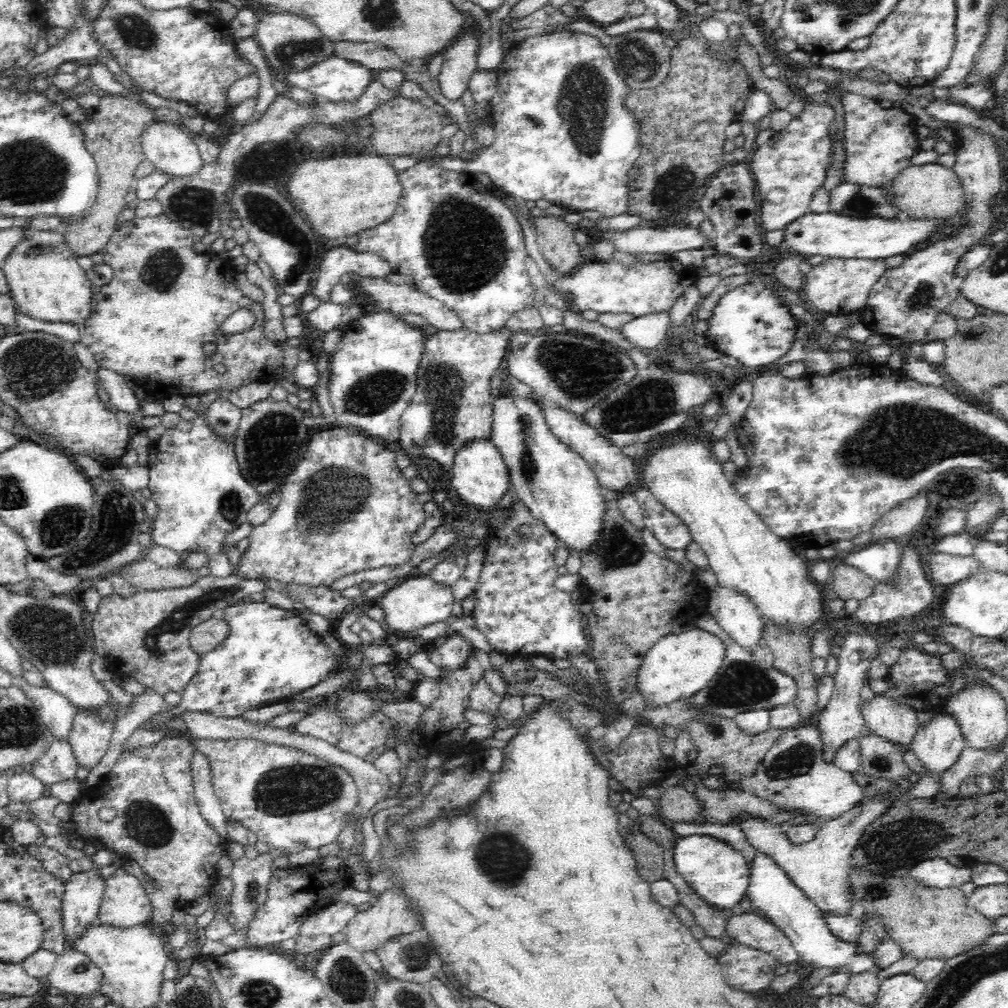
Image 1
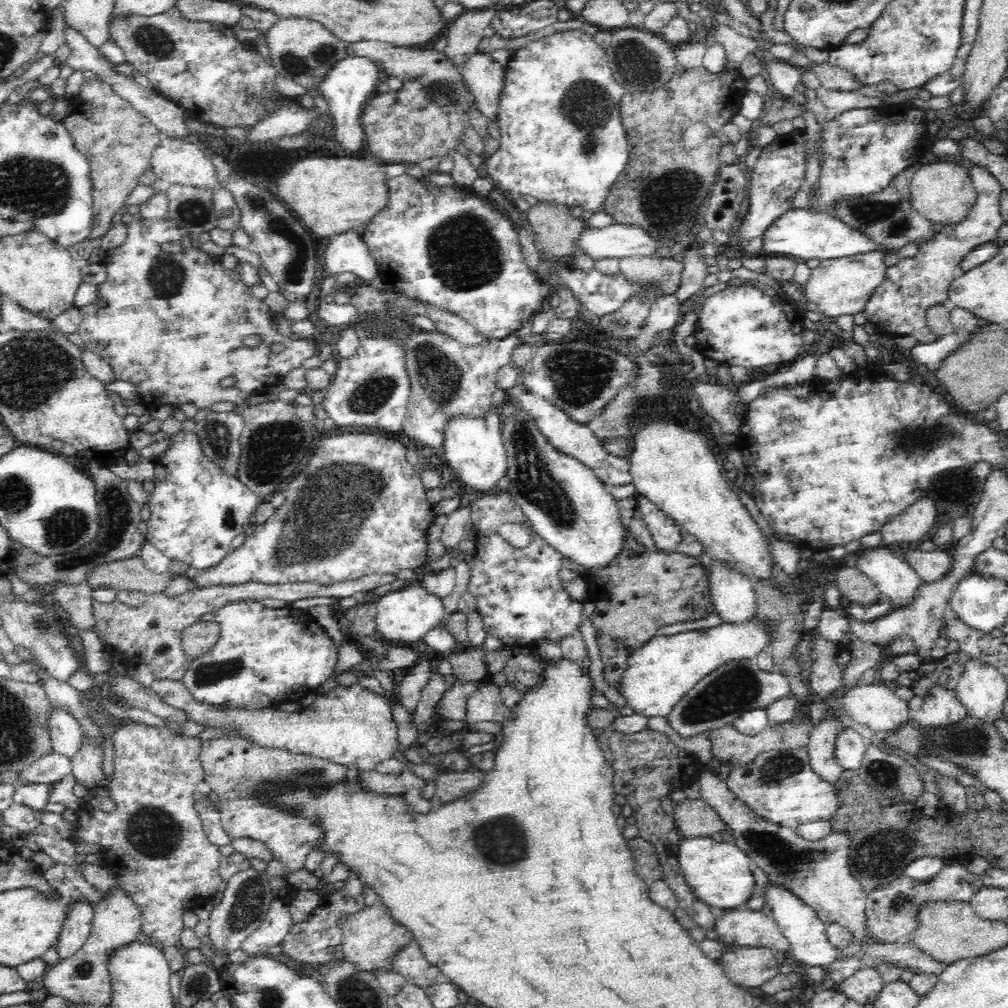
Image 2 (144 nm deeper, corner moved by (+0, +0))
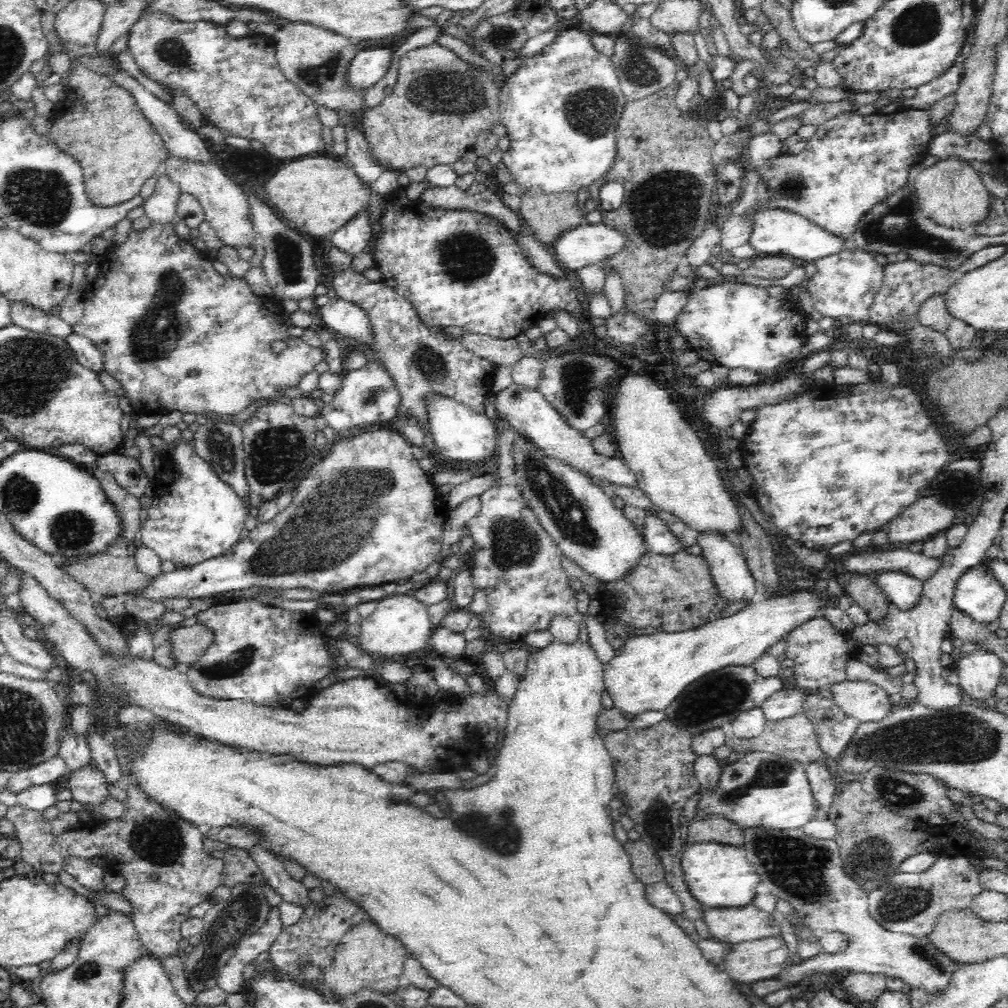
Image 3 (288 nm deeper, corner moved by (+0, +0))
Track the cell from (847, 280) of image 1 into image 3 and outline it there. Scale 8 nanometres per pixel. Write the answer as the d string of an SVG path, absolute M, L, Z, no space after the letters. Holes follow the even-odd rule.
M852 248L848 252L818 260L816 268L818 272L804 286L812 298L812 308L818 310L824 318L830 316L838 320L842 316L850 316L852 322L868 324L870 322L868 312L876 294L884 284L884 268L886 268L876 262L876 254Z

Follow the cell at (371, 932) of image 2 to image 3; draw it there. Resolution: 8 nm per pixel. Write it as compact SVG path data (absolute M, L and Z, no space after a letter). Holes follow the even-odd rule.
M368 916L348 928L340 948L336 950L336 964L332 964L332 968L324 972L320 982L328 984L336 998L346 996L346 992L360 988L376 988L386 994L388 990L400 986L400 976L406 958L408 950L404 942L400 942L400 938L392 934L384 934L384 928L380 928L380 924Z

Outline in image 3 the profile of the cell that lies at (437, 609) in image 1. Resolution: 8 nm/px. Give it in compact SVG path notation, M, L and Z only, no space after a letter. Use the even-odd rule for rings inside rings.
M414 592L392 594L378 600L376 612L362 624L360 644L368 654L378 654L382 658L392 658L394 654L412 654L428 648L428 638L436 630L432 622L432 606L420 602Z

